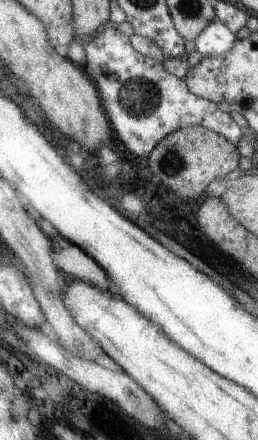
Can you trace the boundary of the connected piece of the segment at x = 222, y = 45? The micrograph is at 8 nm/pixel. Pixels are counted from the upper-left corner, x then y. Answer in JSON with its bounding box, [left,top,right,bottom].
[196,21,238,56]

